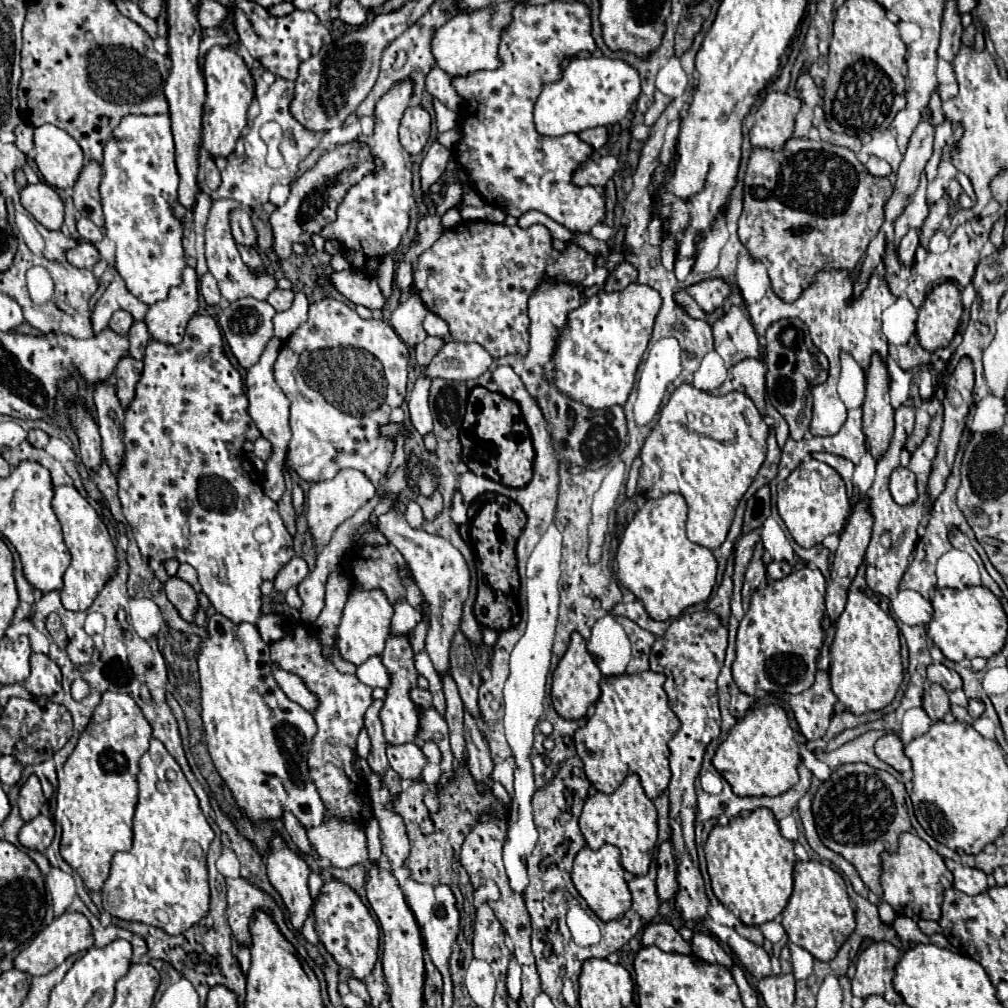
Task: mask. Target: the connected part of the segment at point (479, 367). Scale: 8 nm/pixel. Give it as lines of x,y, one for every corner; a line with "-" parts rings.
447,340
443,348
435,354
429,366
423,370
427,378
443,378
443,380
471,380
479,378
489,370
493,358
481,344
465,344

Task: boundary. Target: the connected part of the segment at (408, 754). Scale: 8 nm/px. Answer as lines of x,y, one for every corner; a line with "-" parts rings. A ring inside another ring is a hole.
403,744
403,746
387,746
387,758
391,768
403,778
403,780
415,780
423,772
427,758
415,744

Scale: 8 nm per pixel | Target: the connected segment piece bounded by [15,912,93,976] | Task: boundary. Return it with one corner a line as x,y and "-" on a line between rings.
65,912
63,916
55,918
45,930
41,930
35,940
15,958
15,968
29,974
29,976
43,976
49,974
53,968
63,964
65,958
71,954
89,950
93,946
93,934
91,934
91,924
89,920
79,914
79,912

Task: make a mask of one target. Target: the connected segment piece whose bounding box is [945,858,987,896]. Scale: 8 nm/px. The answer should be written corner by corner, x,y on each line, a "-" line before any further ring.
945,858
945,864
947,868
951,870
955,882
953,886
969,896
975,896
975,894
981,894
987,890
987,876
985,872
977,870
977,868
969,868
969,866
963,866
959,862
953,862
949,858

